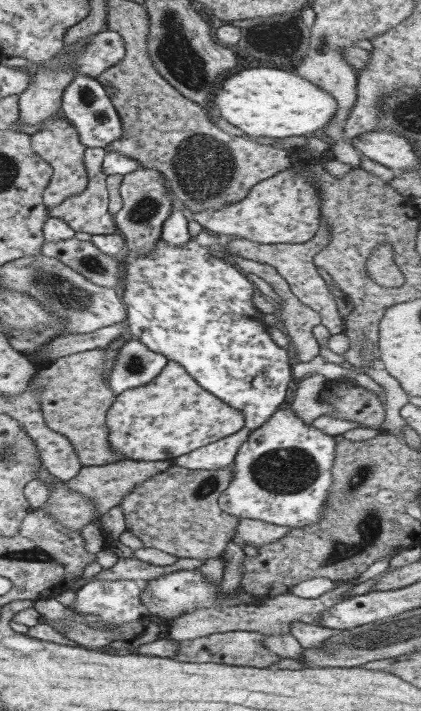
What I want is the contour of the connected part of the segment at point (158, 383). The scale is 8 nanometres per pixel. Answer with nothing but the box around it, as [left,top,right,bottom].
[105,361,244,461]

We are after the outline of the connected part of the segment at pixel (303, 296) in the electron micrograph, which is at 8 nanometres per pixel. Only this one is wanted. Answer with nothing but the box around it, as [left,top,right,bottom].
[223,220,344,334]

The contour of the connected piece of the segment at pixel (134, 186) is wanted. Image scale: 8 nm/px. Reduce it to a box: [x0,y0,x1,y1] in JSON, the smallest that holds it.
[113,168,172,254]

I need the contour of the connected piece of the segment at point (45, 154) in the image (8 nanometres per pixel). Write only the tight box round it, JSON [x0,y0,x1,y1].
[30,114,87,207]

